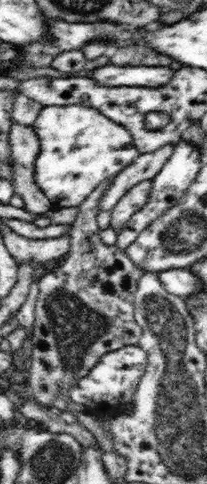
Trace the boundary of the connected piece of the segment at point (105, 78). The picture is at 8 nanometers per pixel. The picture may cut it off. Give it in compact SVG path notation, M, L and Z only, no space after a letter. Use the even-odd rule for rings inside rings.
M105 65L92 71L92 78L101 85L139 86L158 88L168 84L174 76L175 69L171 67L113 67Z

